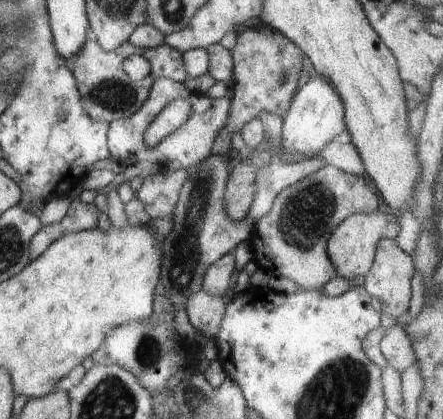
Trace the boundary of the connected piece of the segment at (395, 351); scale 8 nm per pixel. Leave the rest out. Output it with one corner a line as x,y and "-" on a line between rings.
401,323
387,329
385,337
379,343
379,349
387,363
399,373
407,372
416,363
415,351

